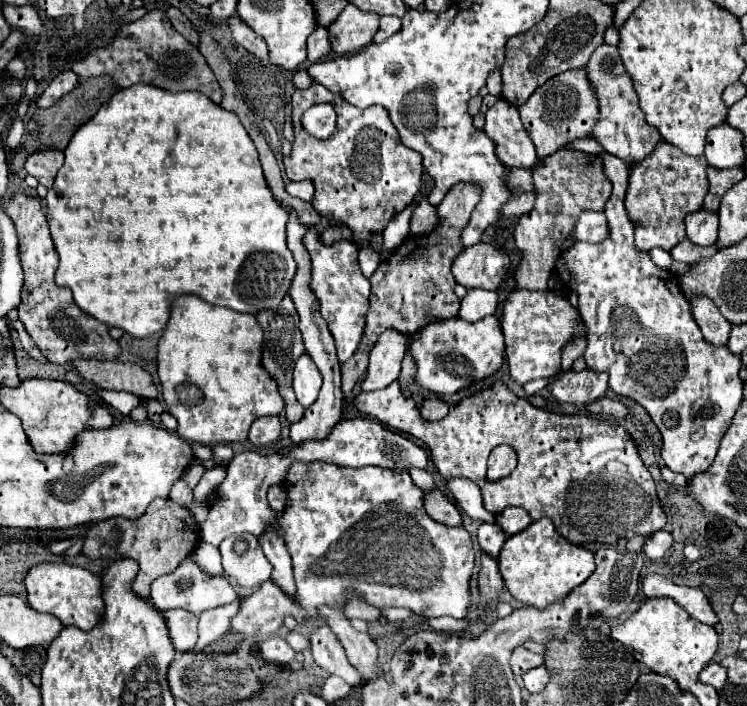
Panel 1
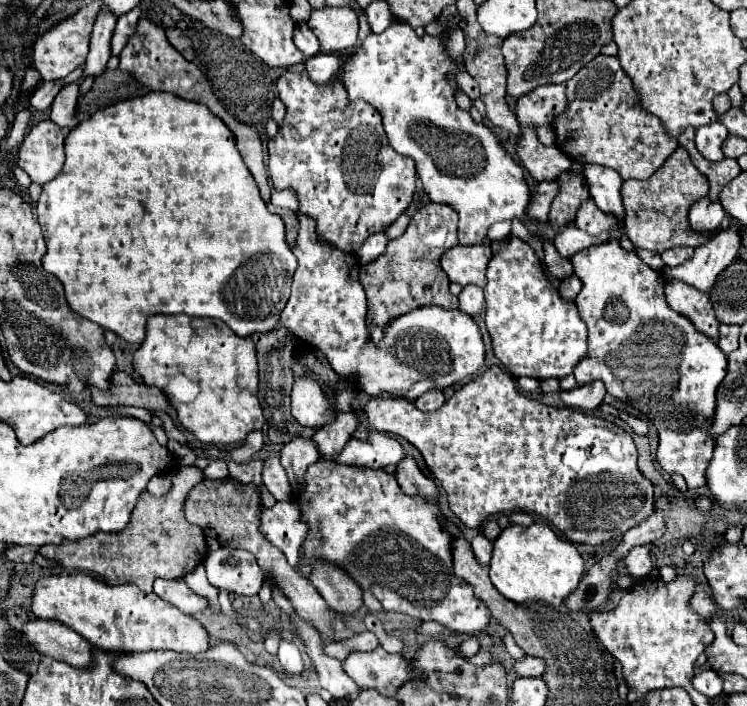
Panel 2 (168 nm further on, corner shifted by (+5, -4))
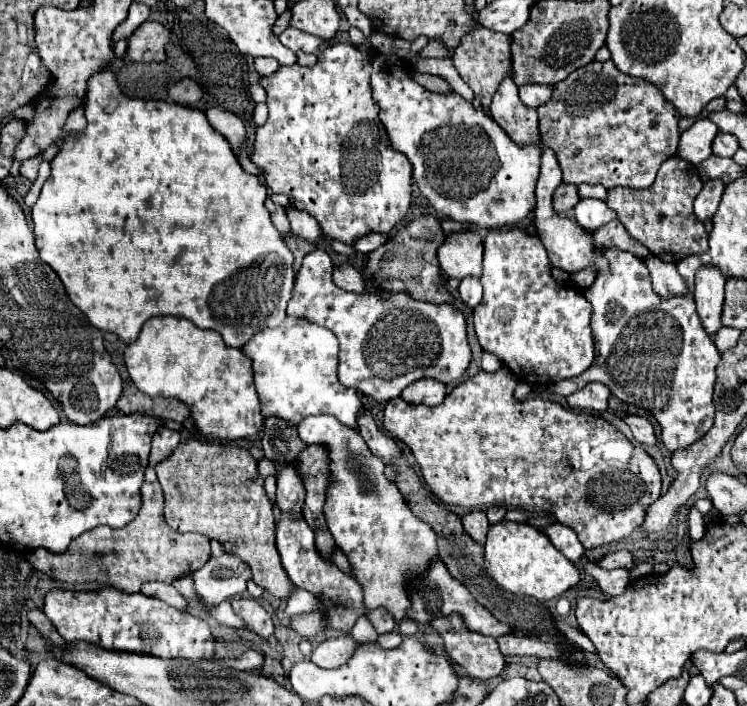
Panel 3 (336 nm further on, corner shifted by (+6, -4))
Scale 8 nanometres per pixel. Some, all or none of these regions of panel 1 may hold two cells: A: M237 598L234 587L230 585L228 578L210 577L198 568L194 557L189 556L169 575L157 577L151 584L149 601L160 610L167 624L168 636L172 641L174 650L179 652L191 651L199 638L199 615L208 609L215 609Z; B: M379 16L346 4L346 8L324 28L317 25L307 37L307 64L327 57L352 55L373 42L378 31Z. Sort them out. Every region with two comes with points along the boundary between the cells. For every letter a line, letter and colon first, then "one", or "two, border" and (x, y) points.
A: two, border (160, 610), (178, 607), (198, 616)
B: two, border (325, 28), (329, 41), (332, 54)

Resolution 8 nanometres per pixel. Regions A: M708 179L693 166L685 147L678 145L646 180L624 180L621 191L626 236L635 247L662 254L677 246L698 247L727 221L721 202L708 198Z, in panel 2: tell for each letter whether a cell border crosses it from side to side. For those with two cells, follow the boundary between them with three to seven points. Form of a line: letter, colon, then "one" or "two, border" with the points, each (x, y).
A: two, border (707, 196), (699, 198), (688, 209), (687, 222), (696, 233), (709, 234)

